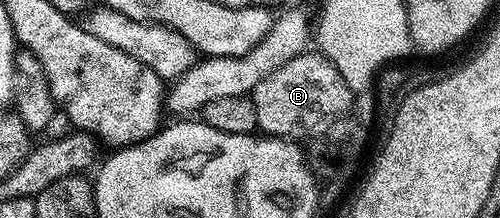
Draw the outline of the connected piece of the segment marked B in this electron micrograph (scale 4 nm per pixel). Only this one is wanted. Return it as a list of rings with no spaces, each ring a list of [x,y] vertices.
[[[320,53],[296,55],[287,65],[267,73],[251,93],[255,105],[257,131],[274,139],[297,141],[321,122],[336,120],[344,116],[352,105],[355,92],[343,81],[339,69],[329,58]]]

